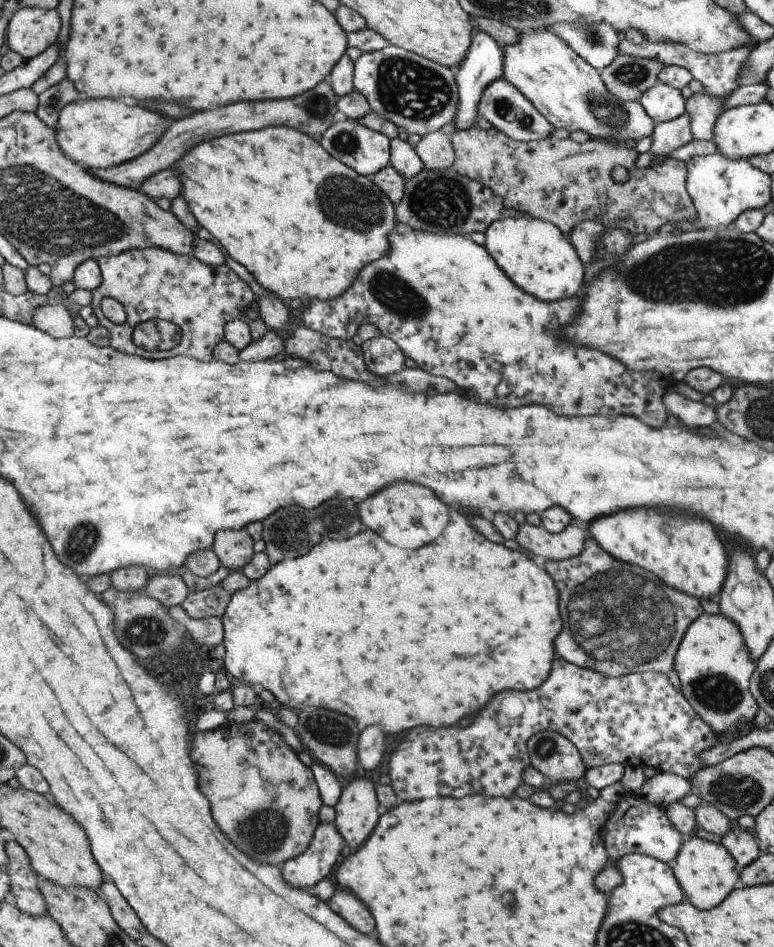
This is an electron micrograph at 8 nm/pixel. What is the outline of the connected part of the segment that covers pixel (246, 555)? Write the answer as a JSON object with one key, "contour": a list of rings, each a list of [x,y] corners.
{"contour":[[[245,528],[220,531],[216,534],[212,549],[220,559],[221,566],[235,571],[238,568],[244,568],[254,554],[252,537]]]}

